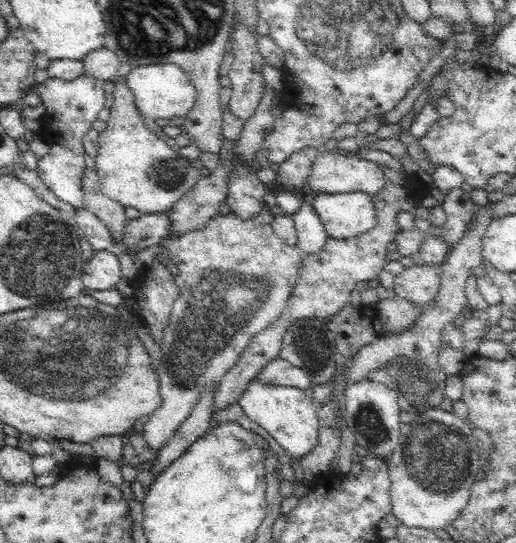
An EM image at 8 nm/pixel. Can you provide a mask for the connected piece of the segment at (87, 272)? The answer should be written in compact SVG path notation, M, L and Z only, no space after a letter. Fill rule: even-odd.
M96 251L82 268L86 292L114 289L121 278L117 256L110 251Z

